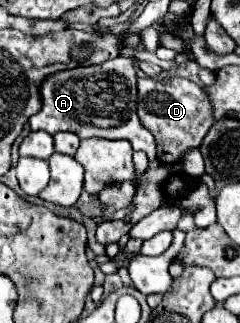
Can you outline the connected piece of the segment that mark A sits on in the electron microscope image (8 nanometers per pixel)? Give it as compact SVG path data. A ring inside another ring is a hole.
M115 57L101 65L65 69L49 75L41 87L41 111L29 117L33 131L47 131L55 135L59 131L71 131L81 139L103 137L103 139L127 139L133 151L145 151L149 161L155 159L155 139L141 125L137 117L137 67L133 57Z

